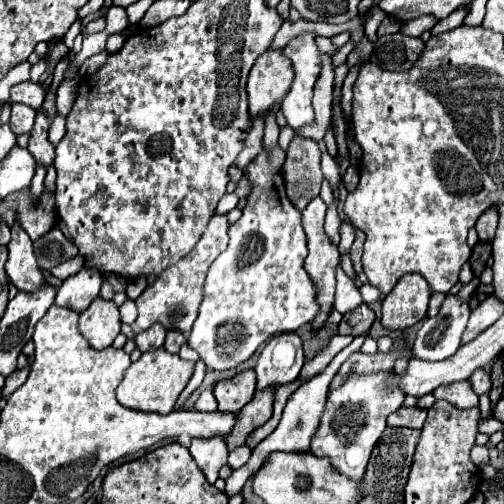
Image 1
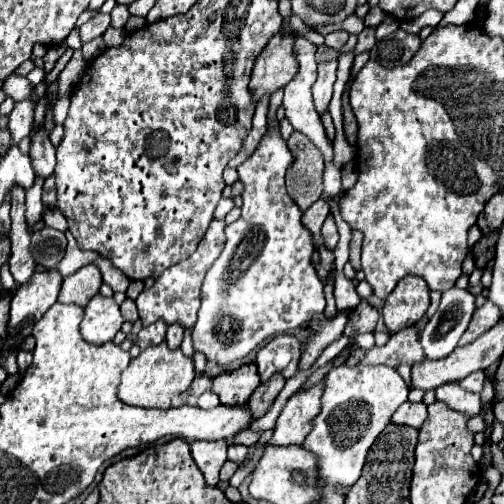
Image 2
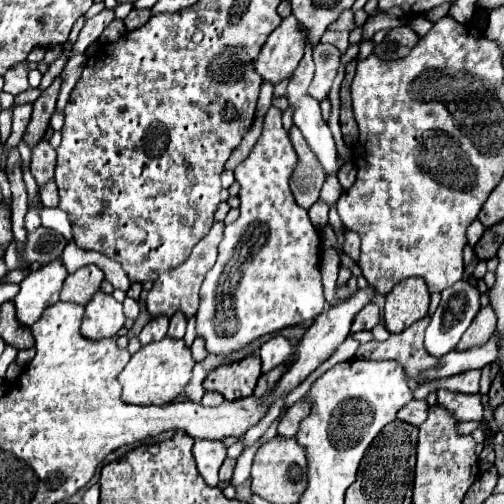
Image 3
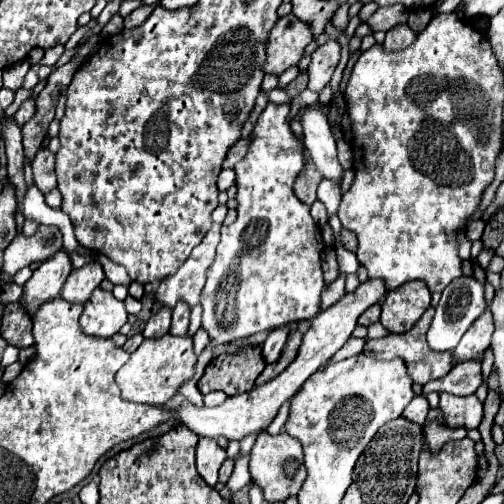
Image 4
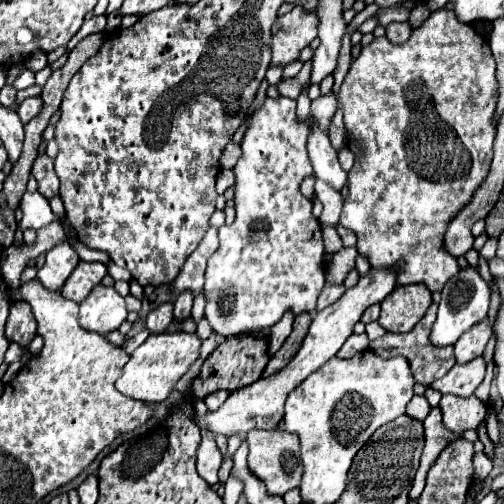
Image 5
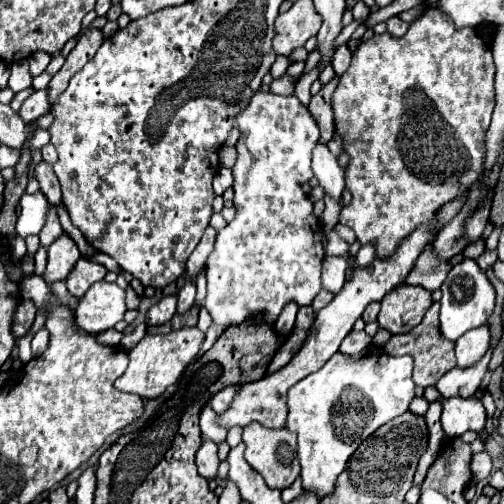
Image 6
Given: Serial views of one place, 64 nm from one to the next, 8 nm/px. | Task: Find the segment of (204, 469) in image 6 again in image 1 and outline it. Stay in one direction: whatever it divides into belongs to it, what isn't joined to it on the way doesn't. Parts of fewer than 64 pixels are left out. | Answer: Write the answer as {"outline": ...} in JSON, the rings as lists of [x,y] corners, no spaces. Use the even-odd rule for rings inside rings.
{"outline":[[[216,436],[216,440],[194,438],[190,444],[190,454],[196,460],[198,468],[204,472],[206,480],[214,484],[218,480],[218,470],[226,464],[226,458],[228,458],[226,440],[220,436]]]}

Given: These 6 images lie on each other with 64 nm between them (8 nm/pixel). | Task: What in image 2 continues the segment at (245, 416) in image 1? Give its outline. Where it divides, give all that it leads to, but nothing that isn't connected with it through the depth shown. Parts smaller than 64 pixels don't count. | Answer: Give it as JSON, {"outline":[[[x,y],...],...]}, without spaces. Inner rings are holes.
{"outline":[[[280,372],[272,374],[270,380],[262,382],[256,392],[252,394],[252,398],[248,400],[248,406],[252,408],[252,414],[254,414],[254,420],[264,416],[264,412],[270,408],[270,404],[274,402],[274,398],[278,396],[278,392],[284,388],[284,376],[280,376]]]}

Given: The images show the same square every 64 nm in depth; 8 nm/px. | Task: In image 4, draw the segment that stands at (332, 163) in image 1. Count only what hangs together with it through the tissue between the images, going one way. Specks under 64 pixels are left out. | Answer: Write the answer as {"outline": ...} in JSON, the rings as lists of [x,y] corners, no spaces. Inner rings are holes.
{"outline":[[[322,180],[320,186],[318,186],[318,200],[326,206],[326,212],[328,216],[334,216],[338,212],[338,206],[340,206],[340,186],[332,184],[330,180]]]}

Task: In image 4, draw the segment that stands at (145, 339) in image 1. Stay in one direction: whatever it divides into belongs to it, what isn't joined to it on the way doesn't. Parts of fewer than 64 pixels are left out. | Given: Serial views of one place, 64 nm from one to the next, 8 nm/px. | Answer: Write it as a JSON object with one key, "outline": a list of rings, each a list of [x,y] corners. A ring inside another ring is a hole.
{"outline":[[[160,308],[156,314],[150,316],[150,320],[146,322],[144,326],[144,338],[158,338],[158,336],[164,336],[168,330],[170,330],[170,316],[172,316],[172,310],[170,308]]]}

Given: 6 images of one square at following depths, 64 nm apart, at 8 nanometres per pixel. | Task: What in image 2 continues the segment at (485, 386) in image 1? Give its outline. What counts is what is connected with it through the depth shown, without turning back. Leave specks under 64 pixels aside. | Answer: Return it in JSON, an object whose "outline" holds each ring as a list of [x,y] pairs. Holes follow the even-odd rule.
{"outline":[[[472,372],[464,380],[458,380],[458,386],[462,386],[464,390],[470,390],[470,392],[480,392],[482,382],[484,382],[484,374],[482,372]]]}

